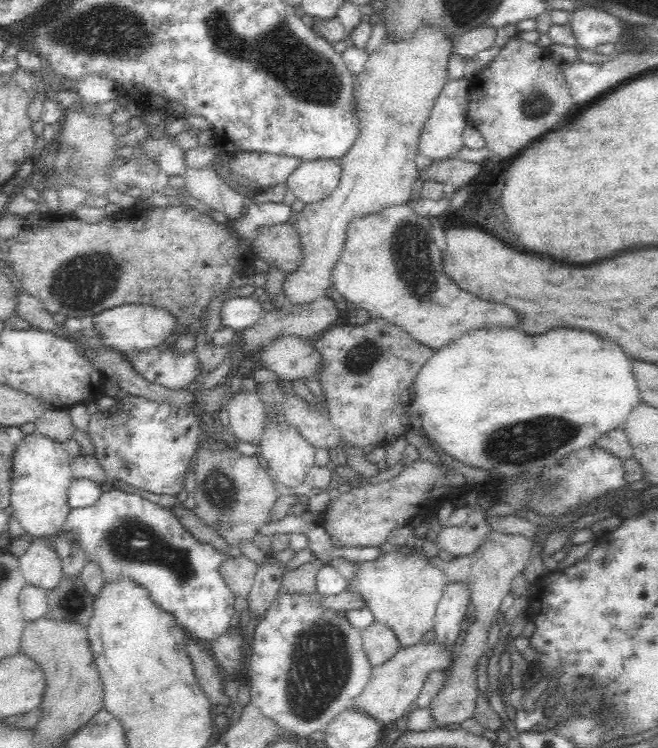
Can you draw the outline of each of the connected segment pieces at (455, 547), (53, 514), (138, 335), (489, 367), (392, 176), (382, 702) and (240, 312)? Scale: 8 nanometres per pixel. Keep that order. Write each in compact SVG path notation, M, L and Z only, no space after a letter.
M471 499L467 504L470 504L470 507L472 507L472 512L470 512L467 521L462 526L441 527L435 542L440 550L446 550L454 557L470 555L474 550L478 550L488 540L488 536L490 536L490 532L492 531L486 525L485 512L475 508Z
M34 432L25 434L22 437L14 454L12 485L10 486L12 514L14 518L19 520L22 528L34 538L54 538L58 534L60 525L65 521L68 511L71 509L68 504L68 490L74 478L70 472L69 462L71 459L66 448L67 445L56 440L56 438L50 438L44 434Z
M152 304L115 306L103 310L92 319L98 331L103 332L107 346L118 352L130 349L147 349L152 345L157 345L173 334L174 328L178 326L178 319L170 310L166 310L162 306L152 306Z
M490 326L490 328L476 328L476 330L464 331L448 342L446 346L436 349L436 352L428 358L428 362L420 368L418 374L414 377L413 384L415 394L412 404L416 406L422 420L424 432L429 434L432 440L435 440L441 450L446 454L456 458L458 462L474 468L482 468L491 475L504 475L507 477L518 474L534 474L540 467L558 460L572 450L578 450L585 446L593 444L594 440L613 428L621 428L623 418L629 413L629 410L639 403L641 398L636 388L636 383L632 382L632 370L630 370L630 358L614 344L606 342L604 338L596 338L590 332L578 332L578 330L550 330L546 334L526 334L520 328L512 326Z
M424 21L398 39L387 35L378 48L369 52L364 71L353 80L359 131L352 148L342 158L342 178L328 198L306 204L298 215L296 224L306 258L296 272L286 275L282 288L288 303L303 303L324 295L329 296L331 268L342 248L346 226L350 224L350 220L354 220L356 216L374 214L382 210L382 207L392 206L394 203L408 203L412 200L412 183L420 170L414 163L418 152L418 134L428 120L435 101L449 82L448 64L454 53L454 46L455 39L446 33L446 29Z
M434 642L416 643L415 645L400 647L394 656L386 662L373 666L370 678L364 685L364 690L352 700L348 711L365 714L377 720L385 728L391 726L398 718L406 714L406 710L414 705L418 699L424 682L424 677L431 670L446 671L450 664L450 654L441 650Z
M230 297L220 308L220 324L222 327L246 329L256 324L264 315L260 300L247 297Z

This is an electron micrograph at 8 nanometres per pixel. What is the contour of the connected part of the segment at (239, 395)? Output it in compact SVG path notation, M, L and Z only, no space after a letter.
M240 389L228 397L224 406L229 414L229 427L232 432L250 444L258 445L264 430L264 409L256 393Z

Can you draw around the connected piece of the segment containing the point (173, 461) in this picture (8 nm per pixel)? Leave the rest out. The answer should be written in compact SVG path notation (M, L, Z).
M128 394L121 395L118 404L110 410L89 414L85 432L92 442L95 457L105 478L104 482L173 496L186 487L185 476L190 471L191 458L202 434L196 417L191 412L174 408L164 402L154 402Z

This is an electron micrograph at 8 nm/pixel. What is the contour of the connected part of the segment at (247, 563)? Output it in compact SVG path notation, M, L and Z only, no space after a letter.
M243 555L225 560L221 565L221 576L235 597L248 598L255 582L257 567L255 560Z

